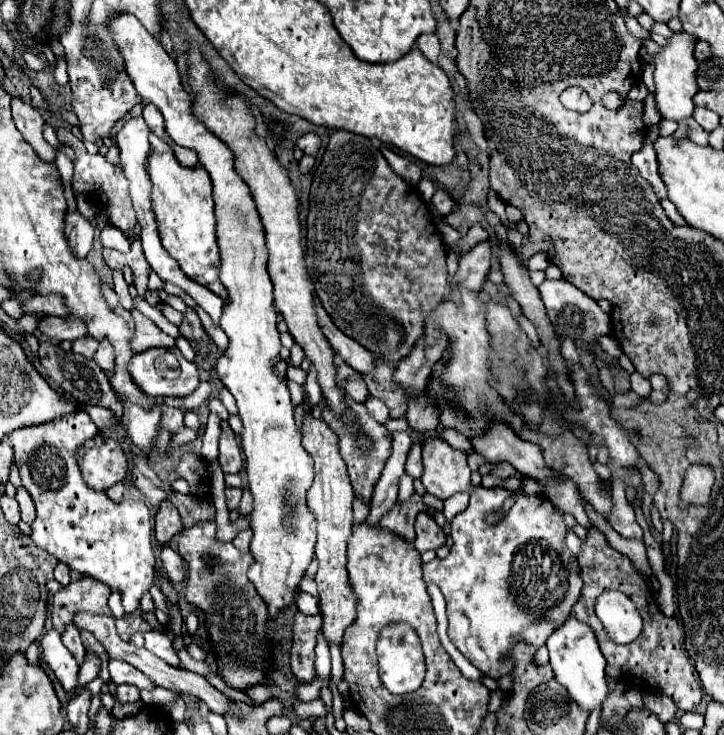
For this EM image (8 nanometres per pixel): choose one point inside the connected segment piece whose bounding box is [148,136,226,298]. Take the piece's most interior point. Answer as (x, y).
(181, 198)

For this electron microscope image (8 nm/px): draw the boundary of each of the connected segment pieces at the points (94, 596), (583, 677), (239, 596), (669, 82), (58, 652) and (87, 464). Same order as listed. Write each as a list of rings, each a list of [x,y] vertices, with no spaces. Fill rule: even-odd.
[[[80,578],[78,582],[70,582],[60,592],[54,594],[52,600],[54,628],[62,634],[68,624],[74,624],[74,616],[78,612],[110,614],[108,596],[110,588],[94,578]]]
[[[570,616],[546,642],[548,652],[550,652],[550,666],[554,670],[556,682],[560,682],[568,694],[578,702],[578,706],[586,712],[602,710],[606,698],[608,698],[608,684],[606,684],[606,658],[596,642],[594,632],[590,626],[578,622],[574,616]]]
[[[214,520],[196,522],[194,526],[182,530],[178,534],[178,552],[188,564],[188,576],[182,592],[186,600],[204,614],[220,678],[226,686],[238,690],[258,686],[268,674],[272,674],[274,632],[270,630],[266,602],[258,596],[254,584],[250,584],[246,576],[254,558],[240,552],[232,542],[220,542],[216,538]]]
[[[676,32],[670,38],[670,44],[664,46],[656,56],[654,56],[654,82],[656,82],[656,106],[660,106],[660,114],[664,120],[674,120],[680,122],[684,118],[690,118],[694,114],[694,94],[698,92],[696,86],[696,70],[698,62],[694,58],[694,36],[686,32]]]
[[[52,628],[40,640],[42,658],[52,668],[56,678],[62,682],[64,690],[74,690],[78,686],[78,664],[70,650],[64,646],[62,636]]]
[[[98,434],[96,438],[84,442],[76,452],[76,460],[84,482],[94,490],[106,490],[126,478],[128,458],[120,444],[112,438]]]

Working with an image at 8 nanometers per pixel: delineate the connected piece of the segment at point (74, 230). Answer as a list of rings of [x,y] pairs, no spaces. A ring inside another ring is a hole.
[[[66,212],[66,236],[68,244],[74,250],[76,256],[86,256],[92,248],[92,236],[94,236],[94,226],[82,218],[78,212]]]

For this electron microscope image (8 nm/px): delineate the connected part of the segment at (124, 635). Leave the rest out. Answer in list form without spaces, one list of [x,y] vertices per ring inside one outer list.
[[[138,609],[136,612],[125,614],[123,619],[115,619],[118,635],[122,640],[129,642],[136,632],[145,633],[153,630],[150,624],[142,617],[143,610]]]

